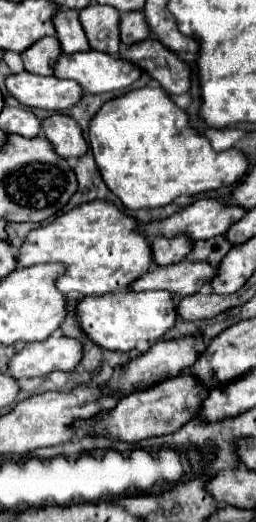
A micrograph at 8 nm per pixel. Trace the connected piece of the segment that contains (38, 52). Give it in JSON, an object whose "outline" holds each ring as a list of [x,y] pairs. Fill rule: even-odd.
{"outline":[[[42,38],[38,40],[34,46],[30,46],[28,50],[22,52],[22,60],[24,60],[24,68],[32,74],[40,74],[40,76],[52,76],[54,74],[54,62],[58,60],[60,54],[60,46],[56,38]]]}

